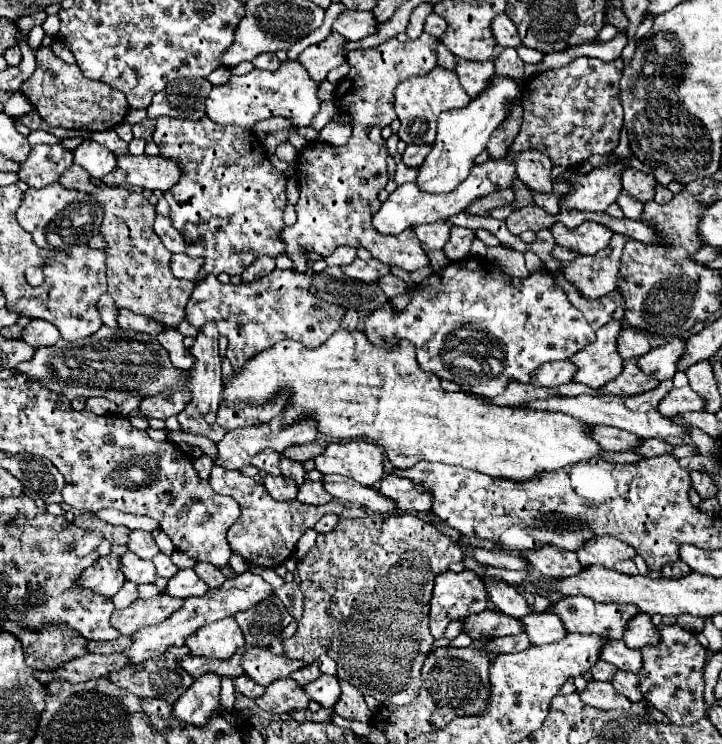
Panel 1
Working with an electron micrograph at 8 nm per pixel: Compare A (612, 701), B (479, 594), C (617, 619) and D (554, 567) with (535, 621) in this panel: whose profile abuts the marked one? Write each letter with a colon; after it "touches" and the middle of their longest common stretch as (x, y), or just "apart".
A: apart
B: apart
C: touches (561, 620)
D: apart

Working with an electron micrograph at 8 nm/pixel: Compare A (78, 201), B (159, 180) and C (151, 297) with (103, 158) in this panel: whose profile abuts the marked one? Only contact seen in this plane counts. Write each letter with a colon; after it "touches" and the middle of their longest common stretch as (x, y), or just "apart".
A: apart
B: touches (112, 169)
C: touches (83, 168)

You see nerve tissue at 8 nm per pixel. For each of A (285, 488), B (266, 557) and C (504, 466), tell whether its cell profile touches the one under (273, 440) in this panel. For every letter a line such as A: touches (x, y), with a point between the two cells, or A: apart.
A: apart
B: touches (227, 468)
C: touches (316, 425)

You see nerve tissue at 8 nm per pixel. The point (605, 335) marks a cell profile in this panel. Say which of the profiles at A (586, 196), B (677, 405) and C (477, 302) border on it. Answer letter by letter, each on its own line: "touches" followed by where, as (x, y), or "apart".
A: apart
B: apart
C: touches (585, 345)

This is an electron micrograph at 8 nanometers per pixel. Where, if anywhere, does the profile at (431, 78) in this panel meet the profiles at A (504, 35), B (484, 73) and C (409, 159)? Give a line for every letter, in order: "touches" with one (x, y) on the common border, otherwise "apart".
A: apart
B: touches (461, 84)
C: touches (420, 144)

